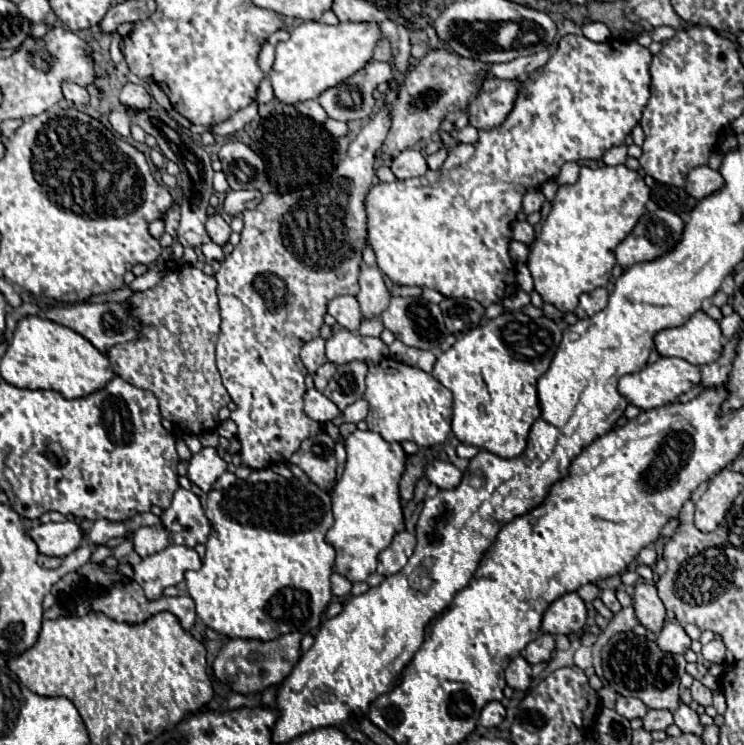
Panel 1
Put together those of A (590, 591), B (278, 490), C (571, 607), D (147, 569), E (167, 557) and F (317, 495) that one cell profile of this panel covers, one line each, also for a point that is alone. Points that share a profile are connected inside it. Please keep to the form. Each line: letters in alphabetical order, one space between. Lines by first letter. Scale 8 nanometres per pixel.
A
B F
C
D E

